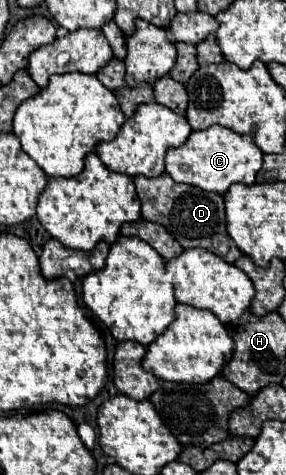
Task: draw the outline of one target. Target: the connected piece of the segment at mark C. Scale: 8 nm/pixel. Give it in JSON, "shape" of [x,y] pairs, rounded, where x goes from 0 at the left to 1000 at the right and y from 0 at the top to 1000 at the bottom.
{"shape":[[[741,263],[713,276],[671,276],[629,309],[587,314],[580,322],[580,364],[615,385],[664,385],[762,411],[783,411],[811,385],[881,389],[909,352],[916,318],[881,301],[881,293],[776,263]]]}

